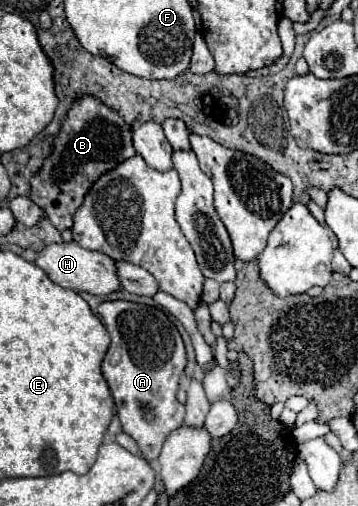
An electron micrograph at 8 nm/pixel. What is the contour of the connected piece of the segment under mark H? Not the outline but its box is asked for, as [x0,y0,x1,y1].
[36,241,122,295]

